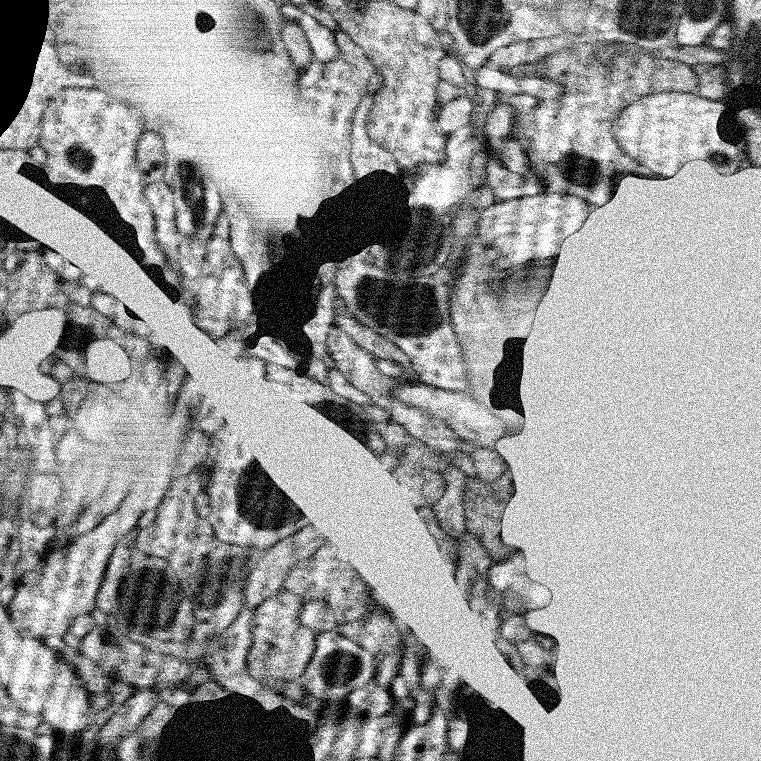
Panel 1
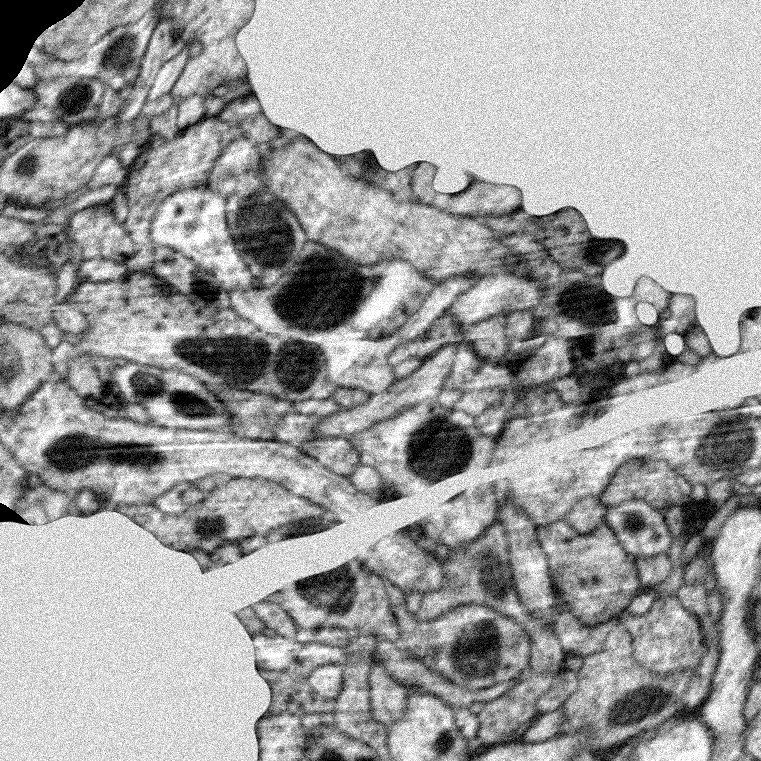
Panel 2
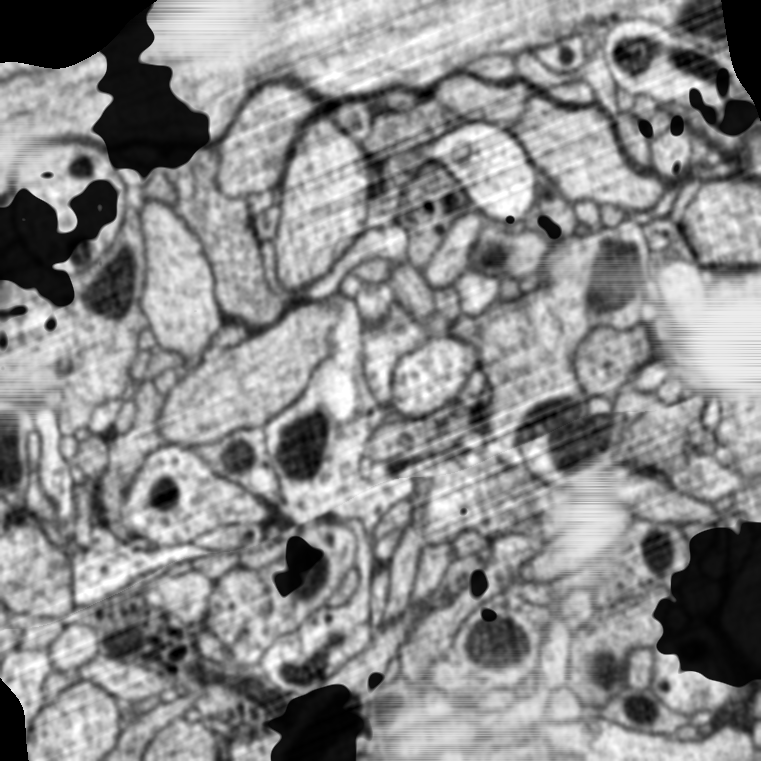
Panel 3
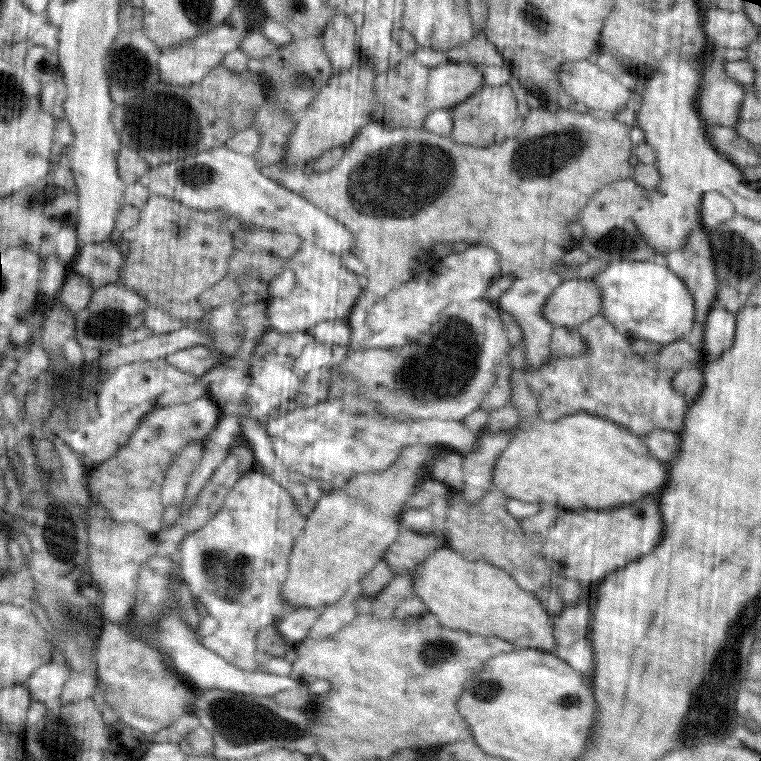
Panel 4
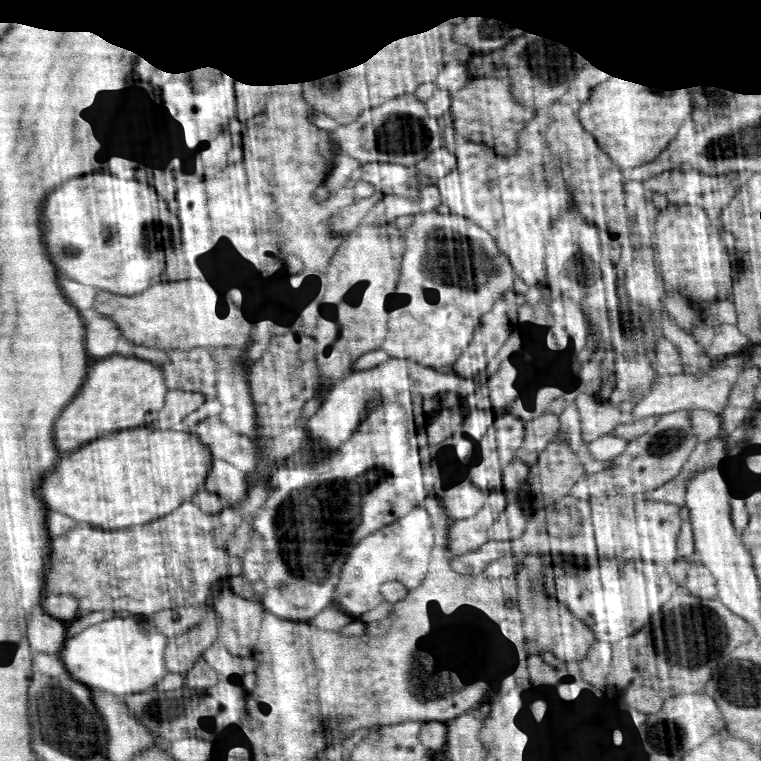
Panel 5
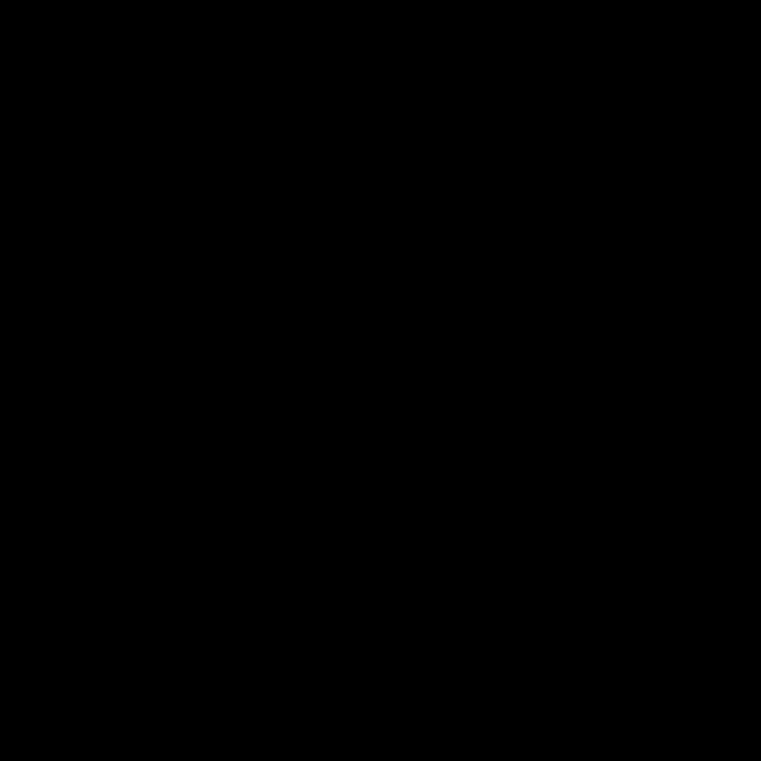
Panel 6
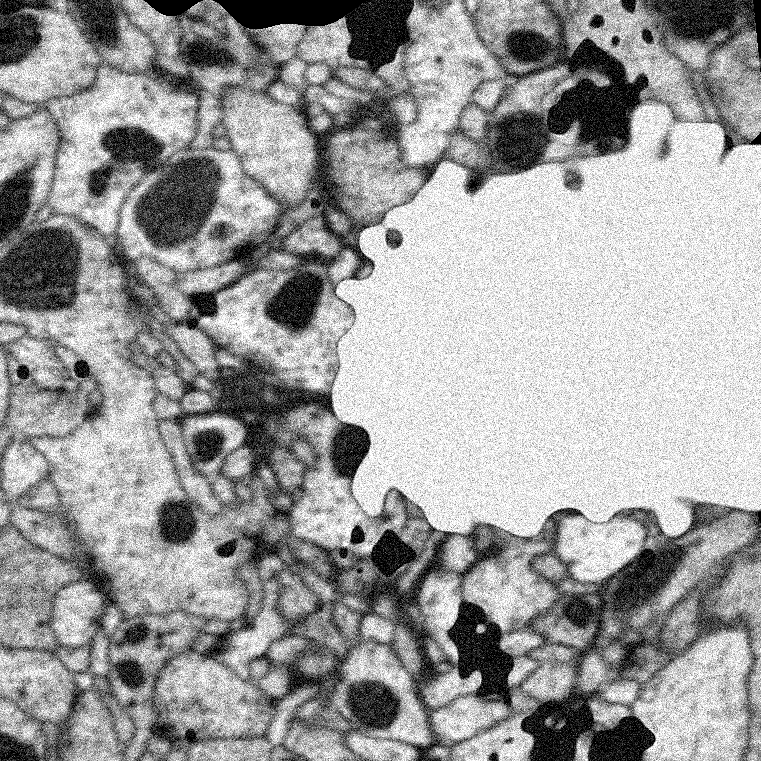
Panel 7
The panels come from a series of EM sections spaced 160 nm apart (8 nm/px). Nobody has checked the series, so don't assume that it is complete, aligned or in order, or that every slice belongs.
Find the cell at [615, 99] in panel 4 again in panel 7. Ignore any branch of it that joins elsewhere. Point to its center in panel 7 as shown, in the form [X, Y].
[468, 716]

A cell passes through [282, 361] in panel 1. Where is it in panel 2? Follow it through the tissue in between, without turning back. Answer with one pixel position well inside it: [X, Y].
[297, 429]

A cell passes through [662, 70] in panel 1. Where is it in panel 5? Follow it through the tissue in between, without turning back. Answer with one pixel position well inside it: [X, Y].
[261, 210]

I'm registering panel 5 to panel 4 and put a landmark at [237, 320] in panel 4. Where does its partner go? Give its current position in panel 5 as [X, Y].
[556, 477]

